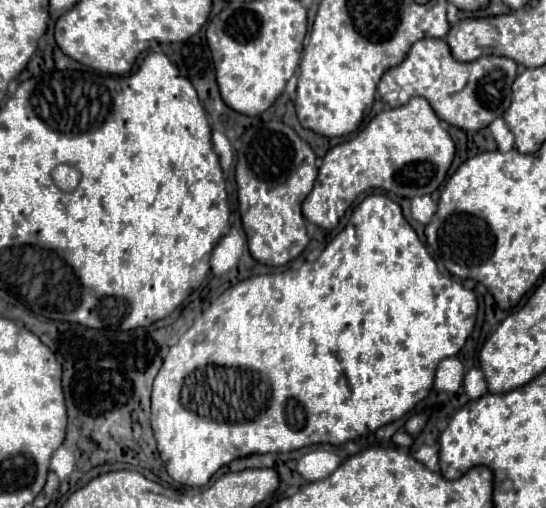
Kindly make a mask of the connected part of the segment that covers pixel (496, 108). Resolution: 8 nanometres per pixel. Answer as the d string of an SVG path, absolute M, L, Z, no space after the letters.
M422 38L410 46L404 60L386 70L378 93L392 108L406 104L414 96L422 96L430 102L434 112L448 124L462 130L486 128L494 118L502 116L510 106L512 82L518 66L506 56L482 56L472 62L458 62L452 58L450 48L440 38Z

